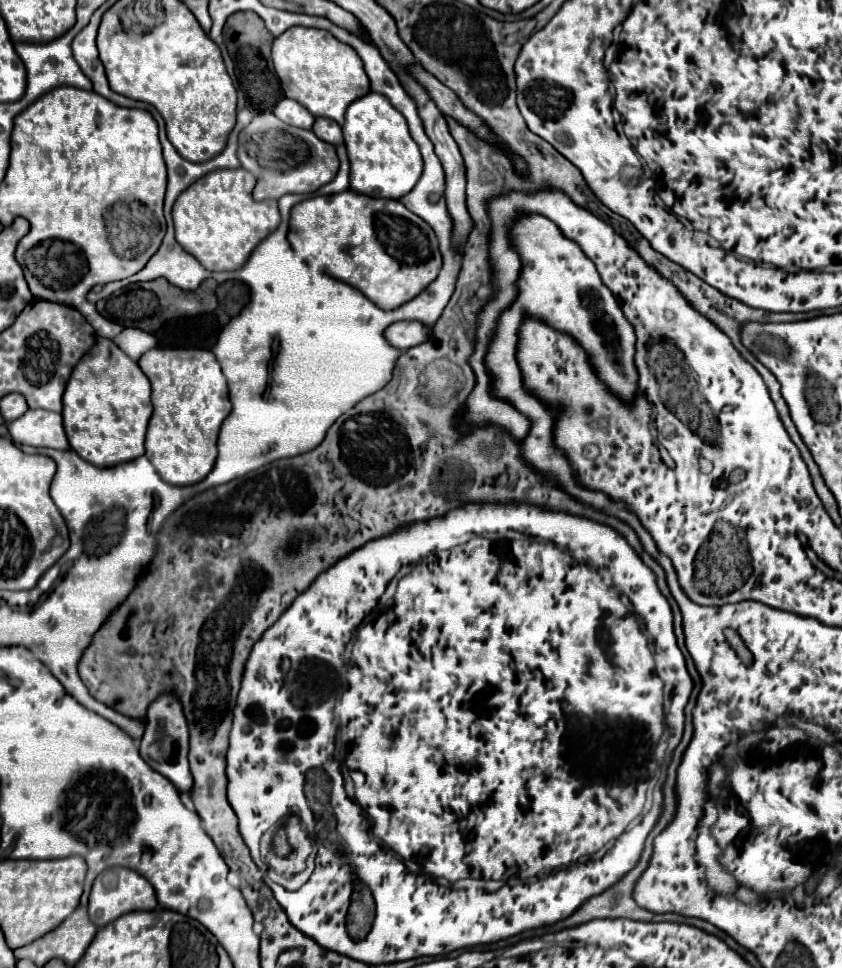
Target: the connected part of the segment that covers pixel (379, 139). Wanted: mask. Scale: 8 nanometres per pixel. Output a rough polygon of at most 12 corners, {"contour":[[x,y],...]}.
{"contour":[[370,92],[342,126],[350,190],[398,200],[424,162],[404,116]]}

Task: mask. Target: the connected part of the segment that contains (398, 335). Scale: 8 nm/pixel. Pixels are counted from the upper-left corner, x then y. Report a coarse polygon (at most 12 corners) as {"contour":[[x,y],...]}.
{"contour":[[418,320],[396,322],[384,332],[402,352],[430,340],[432,326]]}

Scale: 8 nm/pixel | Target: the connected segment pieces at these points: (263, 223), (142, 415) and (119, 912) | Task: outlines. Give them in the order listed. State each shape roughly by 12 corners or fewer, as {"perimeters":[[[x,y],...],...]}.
{"perimeters":[[[214,170],[172,208],[206,270],[244,266],[280,224],[256,178]],[[108,338],[64,392],[72,450],[110,468],[144,454],[150,382]],[[128,868],[94,880],[88,914],[102,928],[158,906],[154,888]]]}

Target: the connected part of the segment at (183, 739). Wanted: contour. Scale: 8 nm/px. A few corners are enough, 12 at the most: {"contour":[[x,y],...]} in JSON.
{"contour":[[176,694],[148,708],[140,756],[188,794],[188,722]]}

